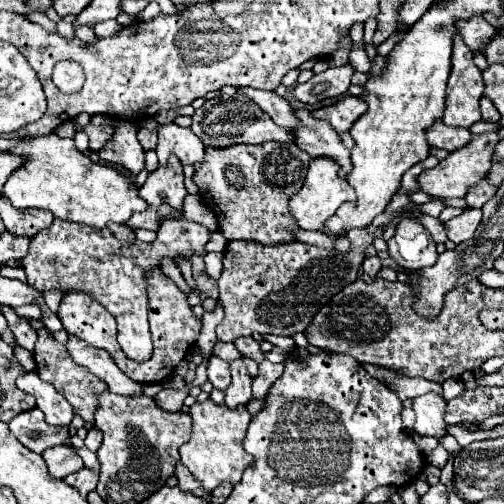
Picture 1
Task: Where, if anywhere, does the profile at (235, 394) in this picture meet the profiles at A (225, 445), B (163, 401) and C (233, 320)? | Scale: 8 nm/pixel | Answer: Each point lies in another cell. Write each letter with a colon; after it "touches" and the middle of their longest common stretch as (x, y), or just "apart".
A: touches (233, 407)
B: apart
C: apart

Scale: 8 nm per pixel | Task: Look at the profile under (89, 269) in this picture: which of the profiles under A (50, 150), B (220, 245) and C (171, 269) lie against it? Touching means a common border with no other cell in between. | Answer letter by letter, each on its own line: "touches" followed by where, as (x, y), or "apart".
A: touches (80, 223)
B: touches (206, 243)
C: touches (169, 259)

